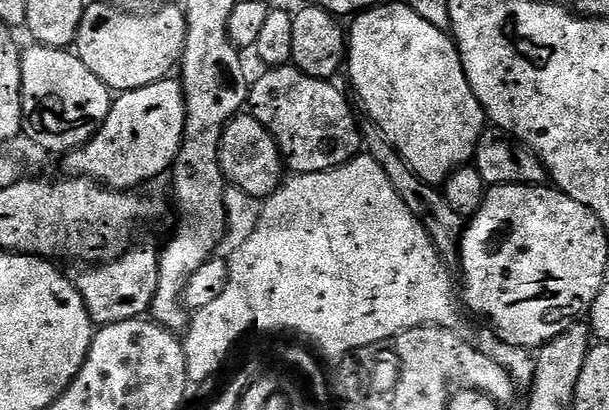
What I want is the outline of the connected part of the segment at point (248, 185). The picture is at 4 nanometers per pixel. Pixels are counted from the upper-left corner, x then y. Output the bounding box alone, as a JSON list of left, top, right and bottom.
[219,112,283,200]

